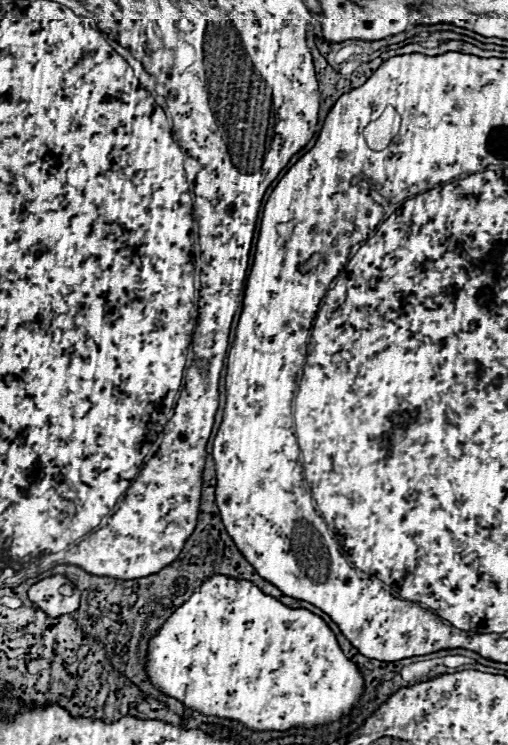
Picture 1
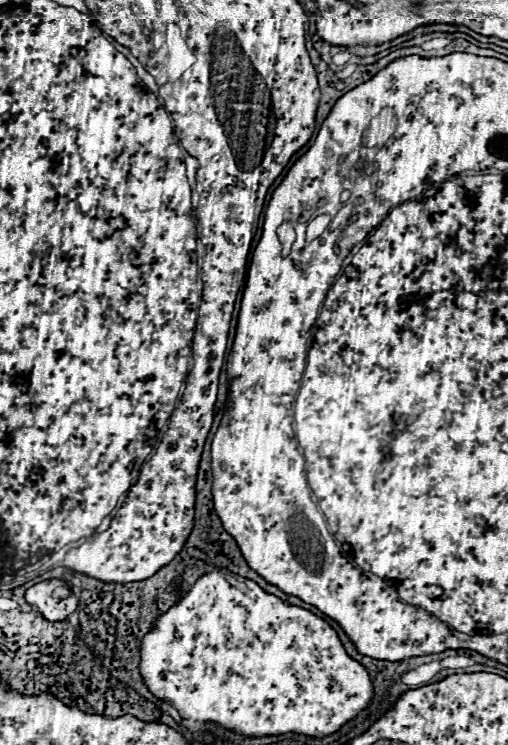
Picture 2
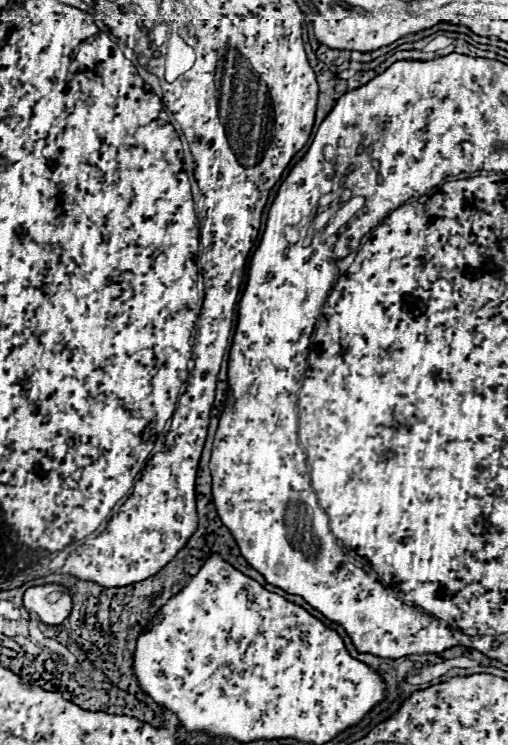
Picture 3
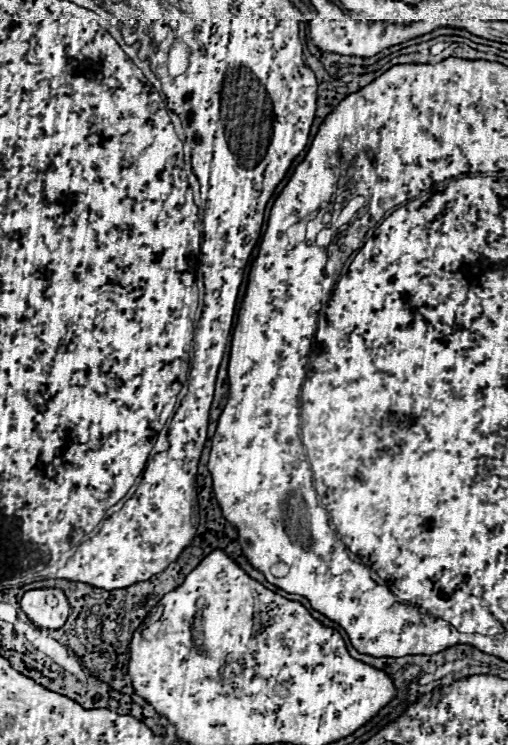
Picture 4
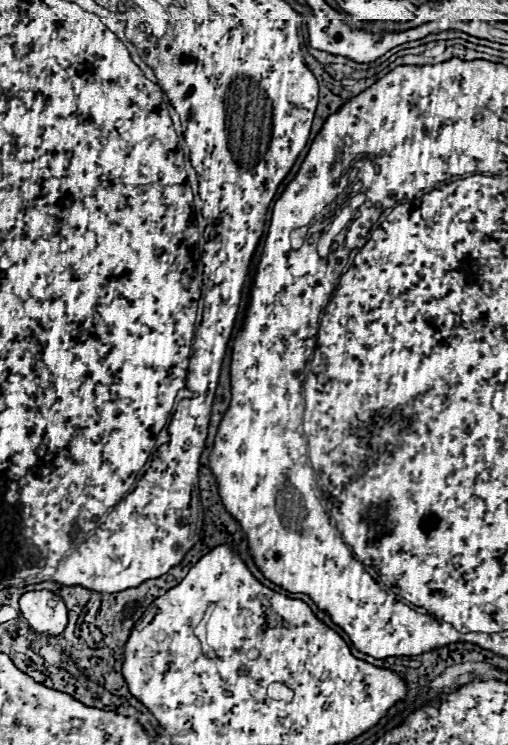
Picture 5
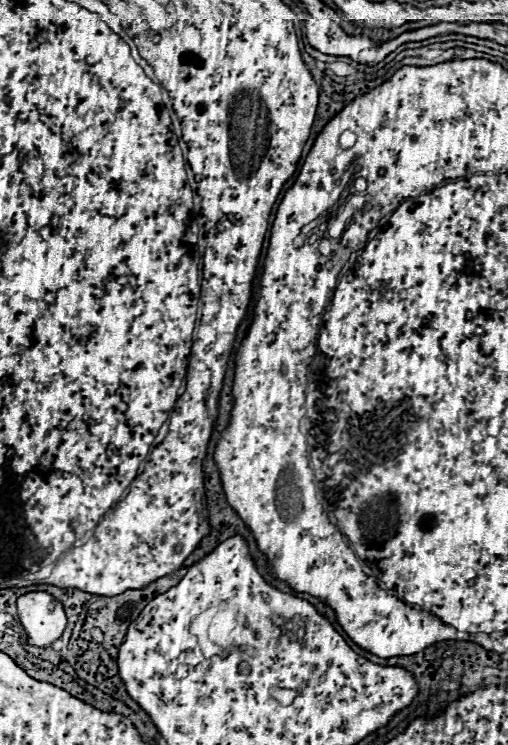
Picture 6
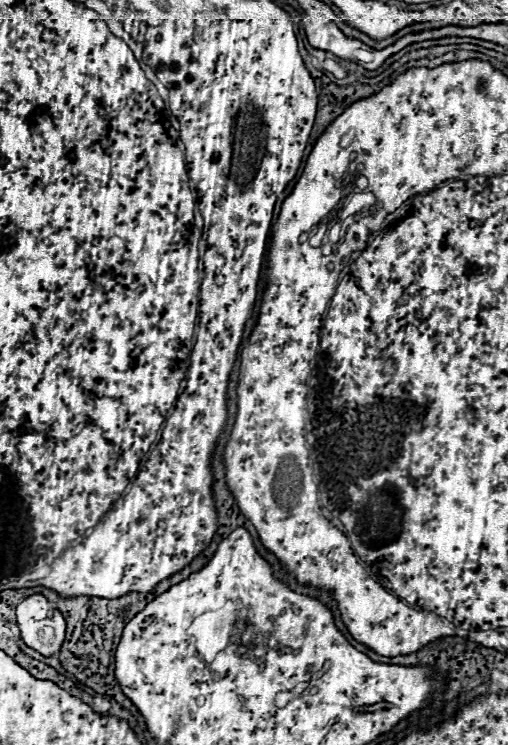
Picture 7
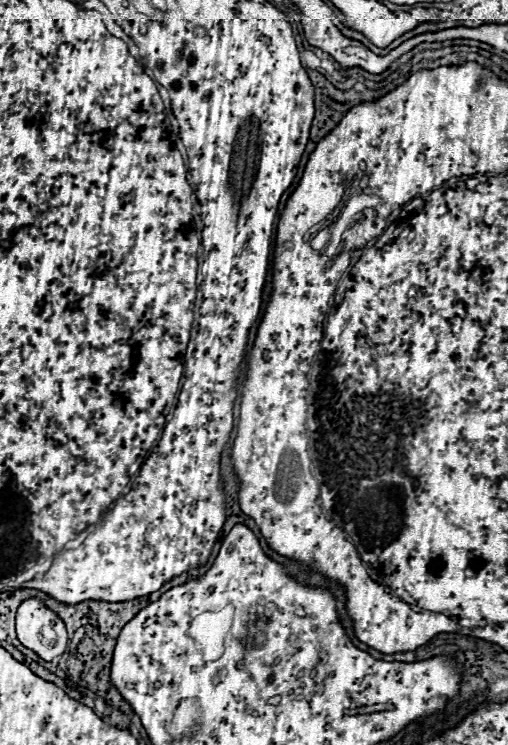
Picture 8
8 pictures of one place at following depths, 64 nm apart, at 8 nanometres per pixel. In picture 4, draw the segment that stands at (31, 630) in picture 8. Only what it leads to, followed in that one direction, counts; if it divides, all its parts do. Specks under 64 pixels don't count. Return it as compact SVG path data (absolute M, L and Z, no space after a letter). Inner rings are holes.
M40 588L40 590L28 590L22 600L20 600L22 610L26 616L38 626L38 628L48 628L48 630L58 630L64 626L70 606L62 590L56 588ZM48 596L54 596L58 600L56 606L50 606L46 600Z

